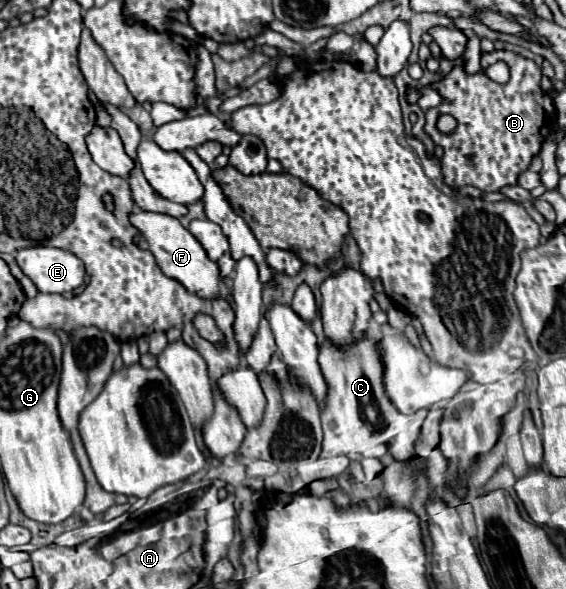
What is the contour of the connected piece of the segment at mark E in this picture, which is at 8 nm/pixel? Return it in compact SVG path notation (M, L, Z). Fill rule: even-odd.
M33 246L17 252L19 268L33 280L39 292L69 294L85 280L85 264L69 250Z

